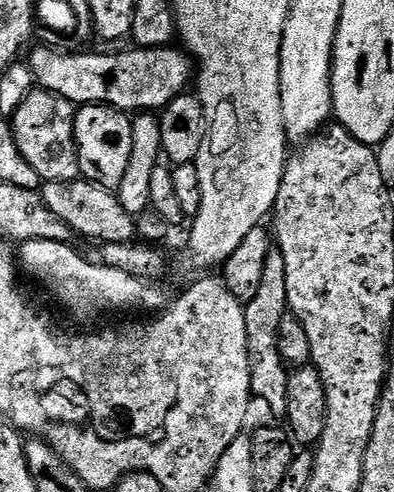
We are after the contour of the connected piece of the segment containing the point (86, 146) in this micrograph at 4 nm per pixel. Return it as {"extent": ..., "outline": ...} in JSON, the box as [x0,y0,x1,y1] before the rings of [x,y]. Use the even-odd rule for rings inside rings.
{"extent":[74,105,132,192],"outline":[[[105,105],[79,106],[74,117],[74,145],[78,150],[81,178],[117,192],[120,181],[124,181],[124,169],[128,169],[128,157],[132,153],[131,116]]]}

